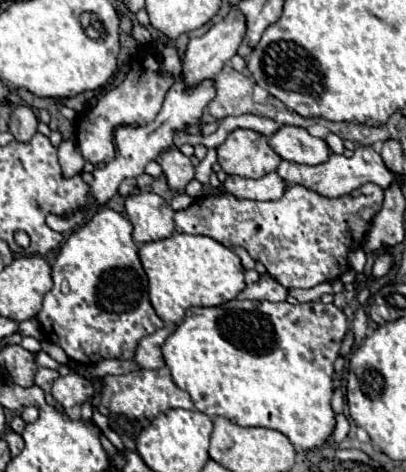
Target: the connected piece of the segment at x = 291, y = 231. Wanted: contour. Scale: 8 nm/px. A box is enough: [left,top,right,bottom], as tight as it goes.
[175,183,383,289]

